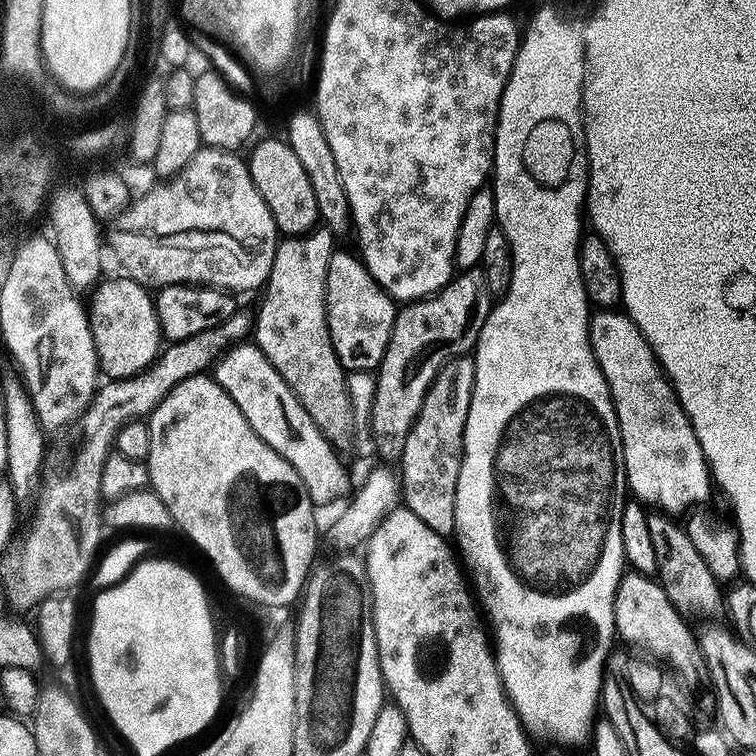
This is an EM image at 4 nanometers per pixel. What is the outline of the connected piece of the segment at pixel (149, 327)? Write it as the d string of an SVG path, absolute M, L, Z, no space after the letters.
M129 278L107 280L95 289L96 297L92 304L90 302L93 340L101 373L109 381L128 380L148 371L160 359L166 341L158 322L153 293Z

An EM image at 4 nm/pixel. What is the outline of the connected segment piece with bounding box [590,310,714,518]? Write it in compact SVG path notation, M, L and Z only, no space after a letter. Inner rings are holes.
M600 310L592 318L590 342L618 414L631 495L639 503L653 504L656 507L653 509L673 518L707 505L704 503L714 493L708 459L678 394L642 330L623 311Z

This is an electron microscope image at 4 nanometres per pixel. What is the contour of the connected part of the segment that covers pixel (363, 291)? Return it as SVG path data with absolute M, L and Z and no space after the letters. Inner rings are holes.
M344 250L336 251L330 258L326 278L326 310L330 338L345 373L375 373L390 346L390 334L398 311L397 301L378 286L370 270L359 255L352 256Z

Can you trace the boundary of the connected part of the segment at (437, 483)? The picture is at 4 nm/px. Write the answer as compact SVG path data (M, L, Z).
M457 358L440 371L426 402L422 402L422 414L414 422L410 436L406 438L402 465L403 503L434 534L445 538L456 534L456 503L458 502L458 478L462 474L464 461L464 439L466 438L466 422L470 418L470 402L474 402L474 386L476 385L476 365L471 359Z

